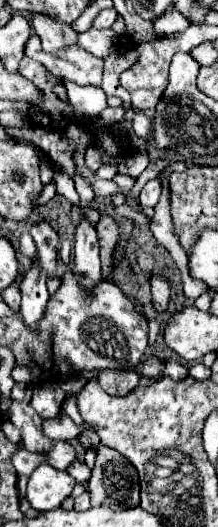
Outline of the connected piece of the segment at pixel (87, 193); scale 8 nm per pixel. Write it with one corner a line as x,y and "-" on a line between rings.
75,174
75,188
77,188
79,196
81,196
81,204
83,204
85,208
89,208
91,200
95,198
95,196
93,196
93,188
91,188
79,174

